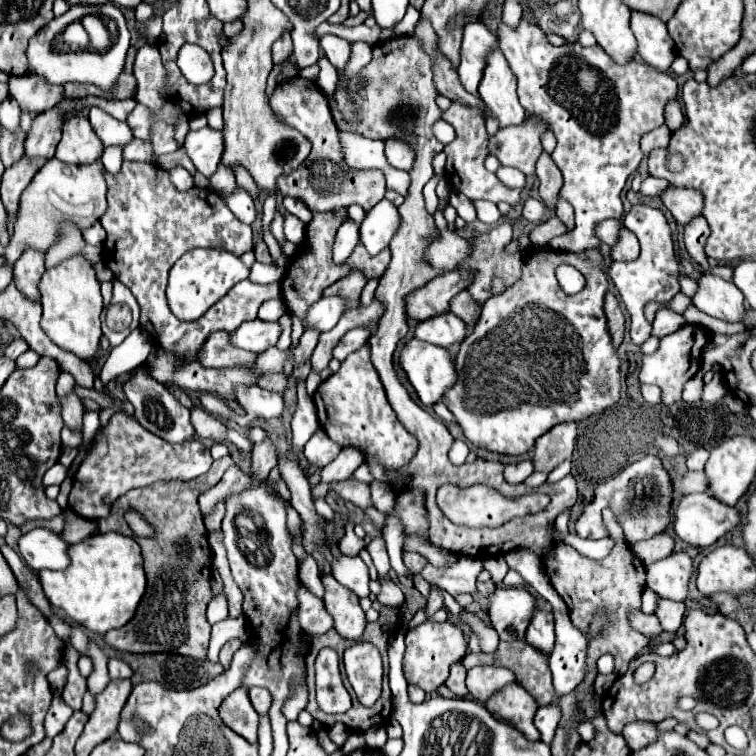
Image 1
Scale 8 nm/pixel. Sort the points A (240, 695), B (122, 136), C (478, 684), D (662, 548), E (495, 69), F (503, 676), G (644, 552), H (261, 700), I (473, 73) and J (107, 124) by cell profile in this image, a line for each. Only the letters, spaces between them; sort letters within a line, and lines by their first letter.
A
B J
C F
D G
E
H
I

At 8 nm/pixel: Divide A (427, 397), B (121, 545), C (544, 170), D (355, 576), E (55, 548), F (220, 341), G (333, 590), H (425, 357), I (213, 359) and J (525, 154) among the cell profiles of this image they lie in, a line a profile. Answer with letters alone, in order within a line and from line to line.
A H
B
C
D
E
F I
G
J

